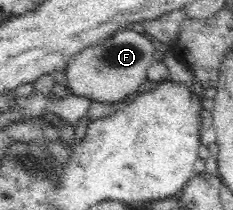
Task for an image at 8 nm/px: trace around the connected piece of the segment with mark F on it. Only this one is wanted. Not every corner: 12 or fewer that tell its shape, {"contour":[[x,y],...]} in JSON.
{"contour":[[116,31],[65,66],[68,92],[116,104],[147,80],[152,38]]}

